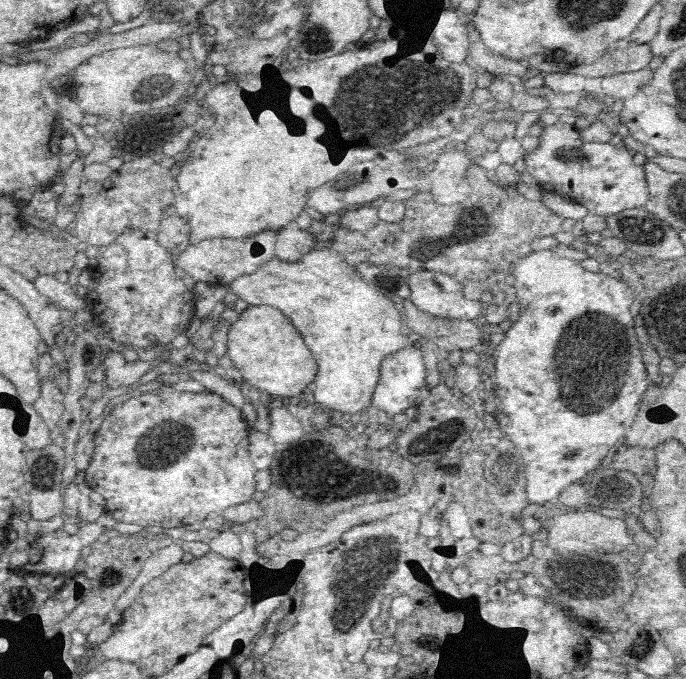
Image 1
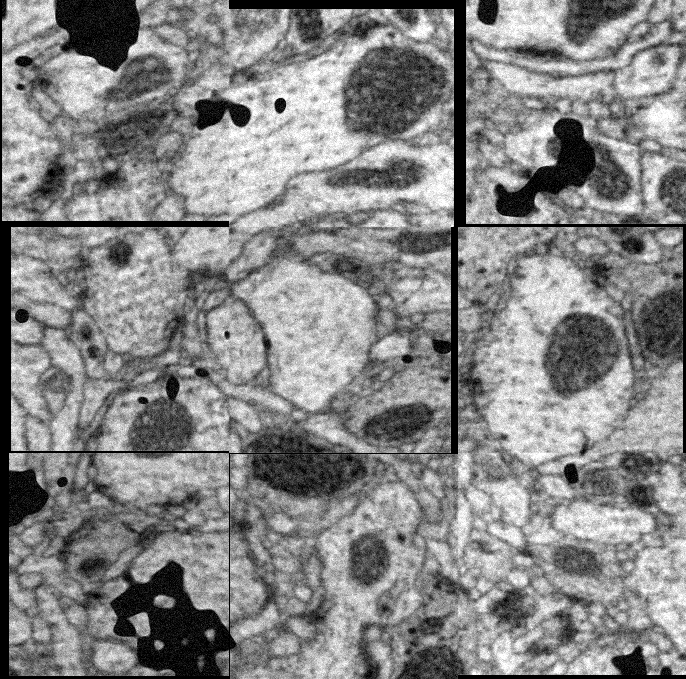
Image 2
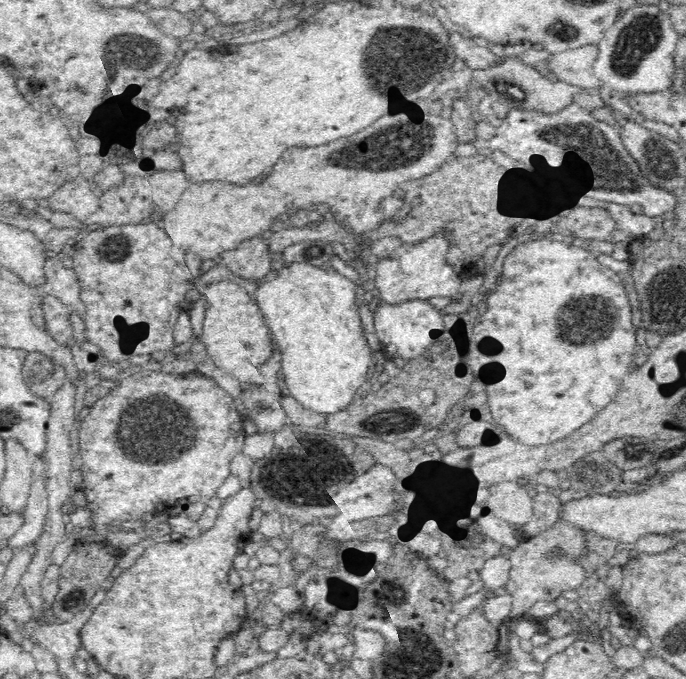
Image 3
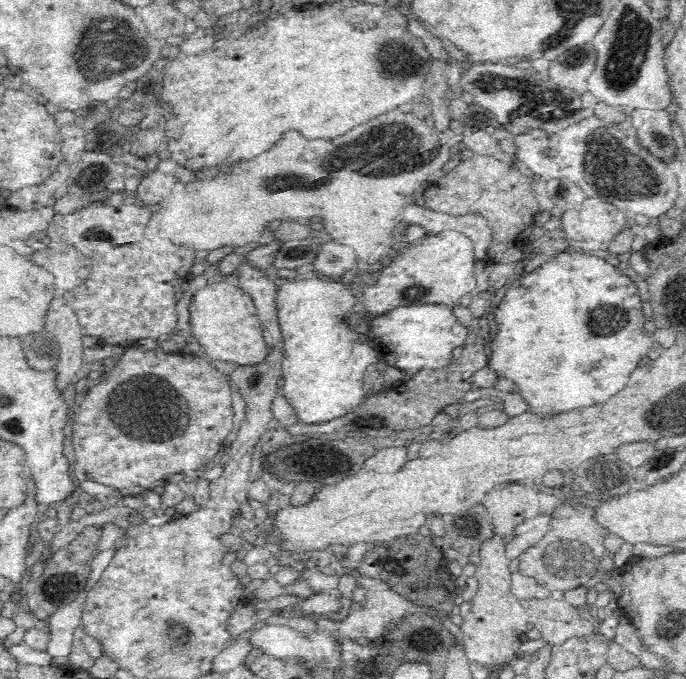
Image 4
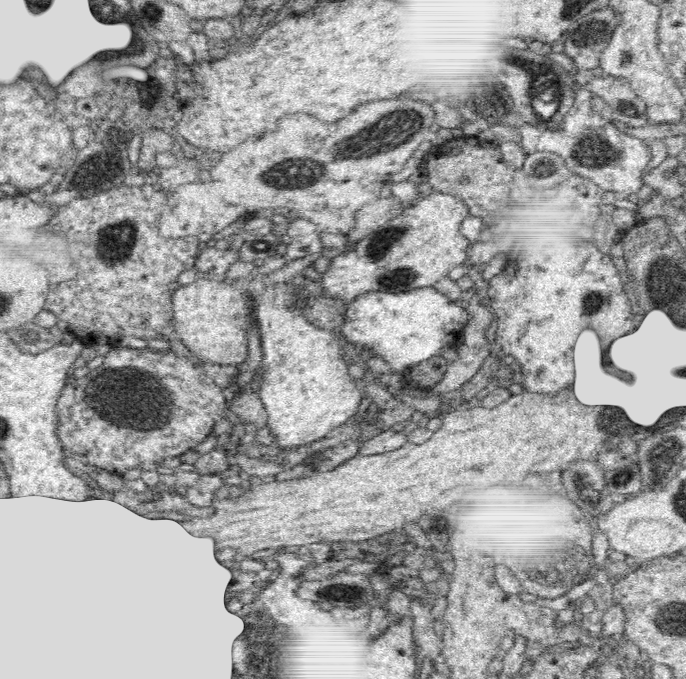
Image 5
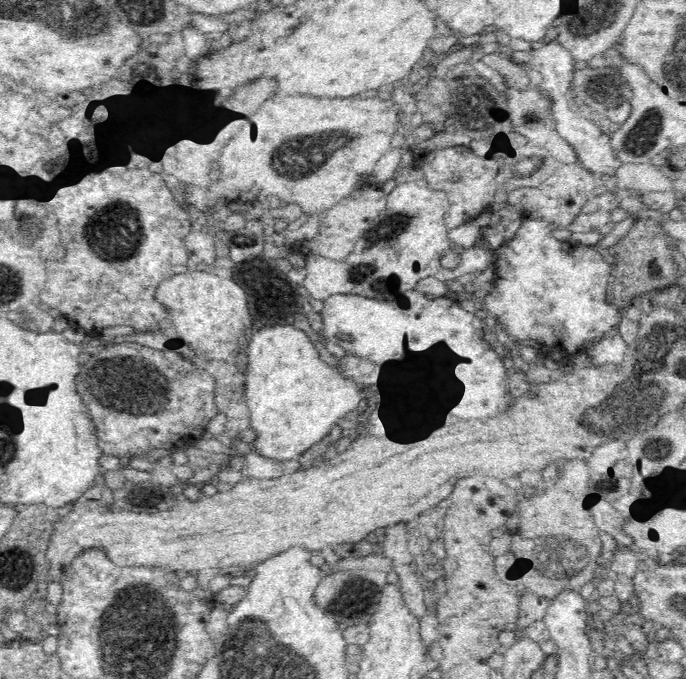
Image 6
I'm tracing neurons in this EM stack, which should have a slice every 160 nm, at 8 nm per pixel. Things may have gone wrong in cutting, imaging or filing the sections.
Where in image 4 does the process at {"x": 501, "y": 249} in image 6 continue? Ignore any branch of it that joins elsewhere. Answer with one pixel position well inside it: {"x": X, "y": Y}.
{"x": 568, "y": 332}

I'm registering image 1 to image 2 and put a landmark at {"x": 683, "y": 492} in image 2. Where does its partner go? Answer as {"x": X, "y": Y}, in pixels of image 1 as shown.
{"x": 685, "y": 494}

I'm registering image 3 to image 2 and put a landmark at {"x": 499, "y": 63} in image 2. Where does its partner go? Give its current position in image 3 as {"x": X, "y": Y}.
{"x": 495, "y": 60}

